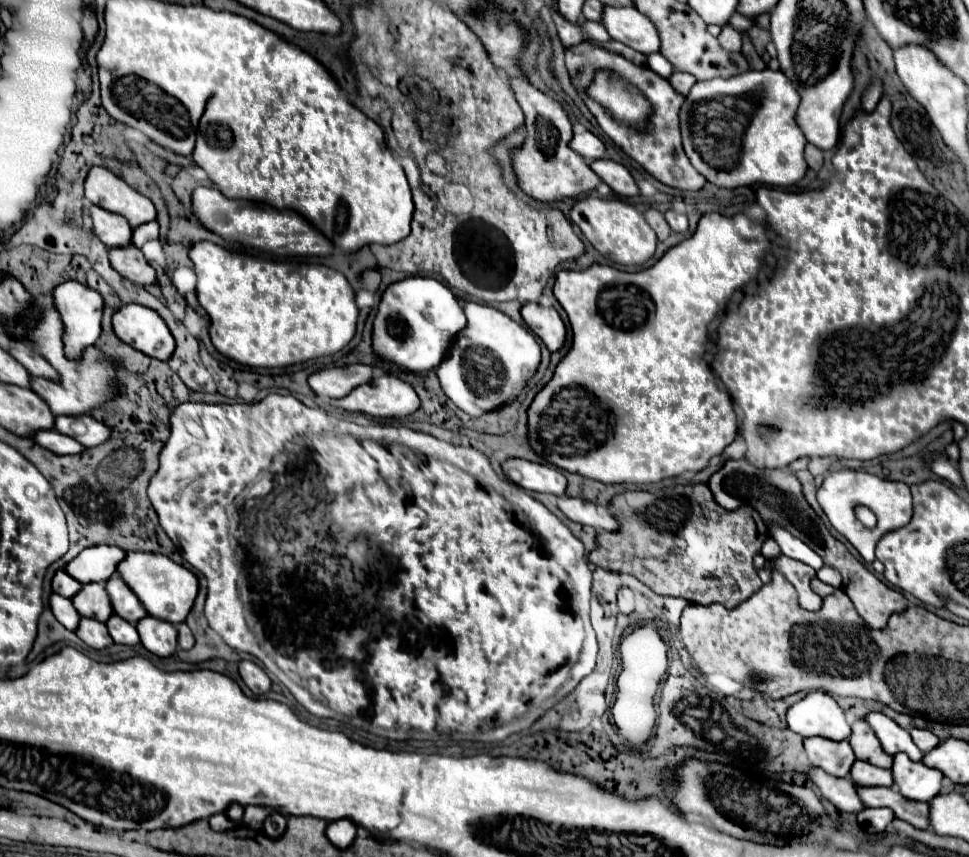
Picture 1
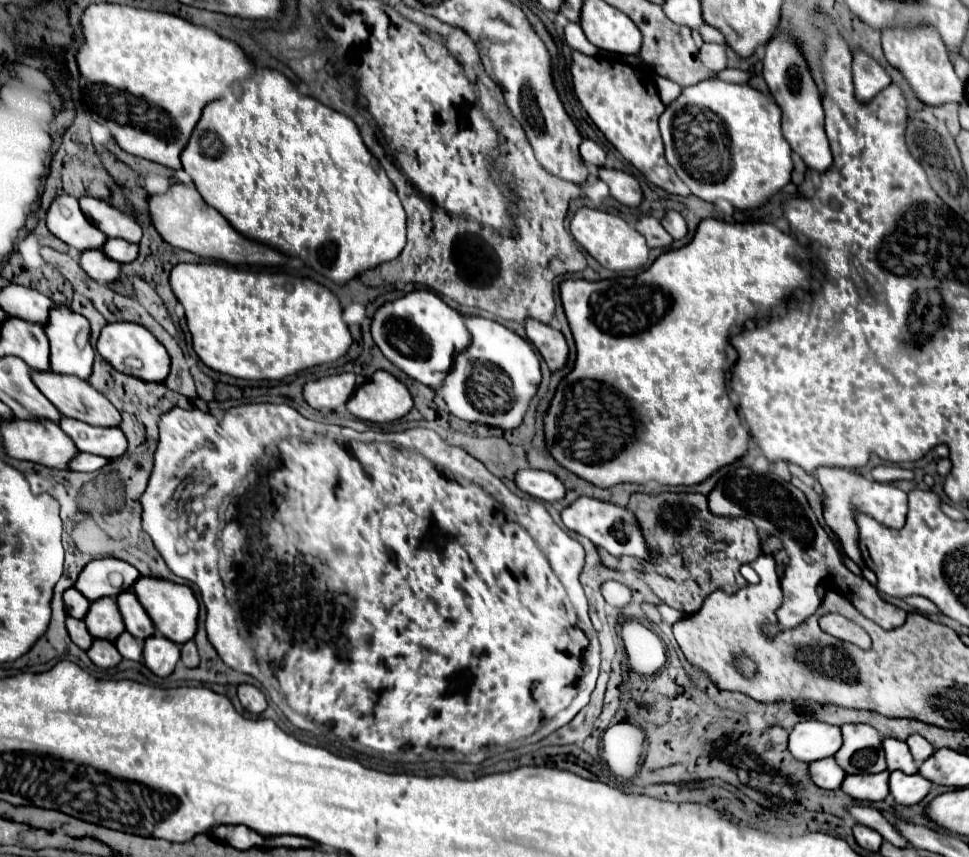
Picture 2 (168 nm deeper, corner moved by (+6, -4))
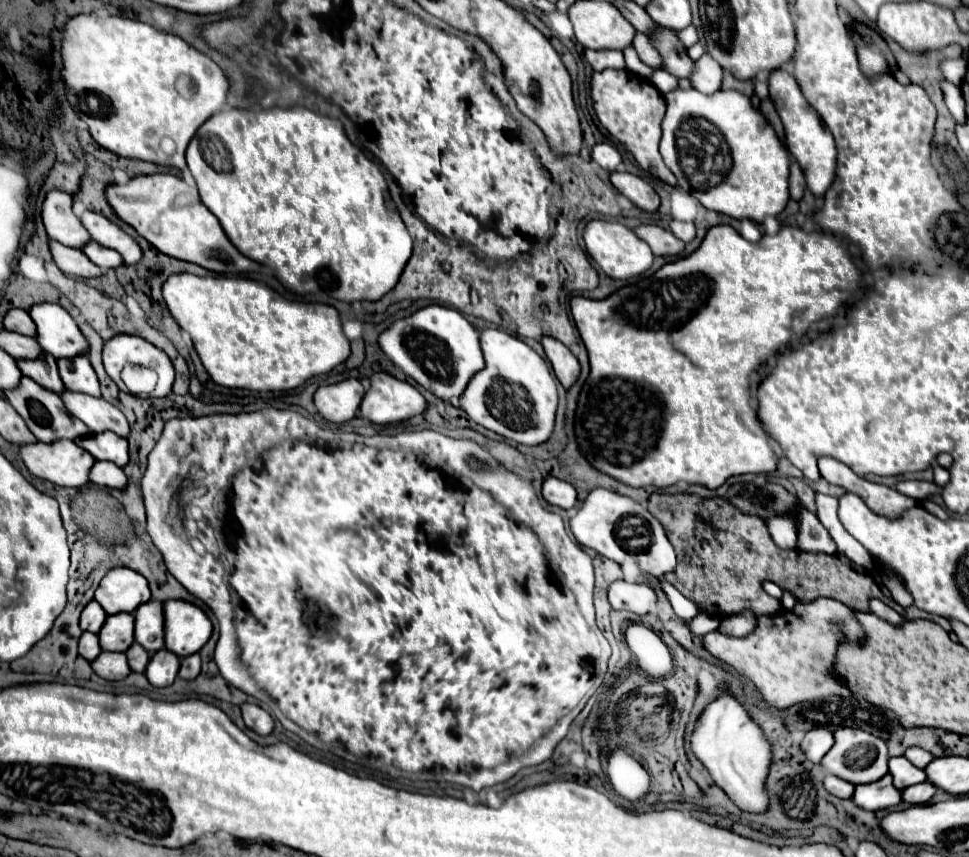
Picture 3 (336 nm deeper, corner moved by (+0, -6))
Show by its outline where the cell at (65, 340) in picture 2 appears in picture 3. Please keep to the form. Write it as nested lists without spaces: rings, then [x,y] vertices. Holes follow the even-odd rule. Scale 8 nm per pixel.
[[[73,357],[73,361],[57,361],[57,363],[59,363],[59,373],[61,373],[61,381],[65,383],[65,389],[101,397],[97,375],[89,365],[87,357]]]

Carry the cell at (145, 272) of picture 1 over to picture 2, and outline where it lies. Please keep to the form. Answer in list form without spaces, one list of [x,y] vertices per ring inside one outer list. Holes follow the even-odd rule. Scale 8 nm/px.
[[[99,249],[83,251],[81,267],[87,271],[87,275],[91,275],[91,279],[95,279],[99,283],[113,283],[121,277],[121,265],[117,261],[109,259],[107,255],[103,255],[103,251],[99,251]]]

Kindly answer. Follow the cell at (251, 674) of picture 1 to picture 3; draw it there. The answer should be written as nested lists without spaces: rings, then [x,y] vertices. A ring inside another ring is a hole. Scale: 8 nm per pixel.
[[[247,703],[247,705],[241,707],[241,713],[243,713],[243,721],[245,721],[247,729],[255,731],[257,735],[267,737],[273,731],[273,719],[271,719],[271,715],[265,709],[261,709],[259,705]]]

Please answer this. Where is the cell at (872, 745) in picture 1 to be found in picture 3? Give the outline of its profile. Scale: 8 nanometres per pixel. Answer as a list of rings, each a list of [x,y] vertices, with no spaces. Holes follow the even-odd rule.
[[[839,727],[833,733],[833,737],[835,737],[833,747],[821,759],[821,765],[827,769],[827,773],[841,777],[843,781],[849,781],[853,785],[873,783],[887,775],[887,761],[889,761],[887,745],[879,737],[873,737],[871,733],[853,727]]]

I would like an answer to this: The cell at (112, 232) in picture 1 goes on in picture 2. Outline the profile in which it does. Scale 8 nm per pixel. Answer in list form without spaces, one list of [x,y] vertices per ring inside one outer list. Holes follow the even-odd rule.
[[[61,195],[51,203],[47,213],[47,227],[53,235],[79,251],[99,249],[107,241],[107,235],[89,223],[77,199],[69,195]]]

